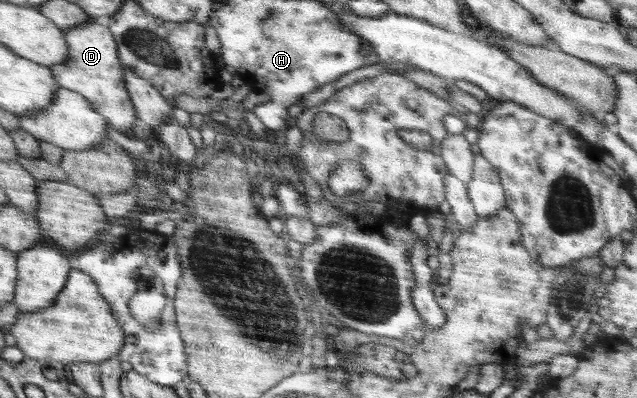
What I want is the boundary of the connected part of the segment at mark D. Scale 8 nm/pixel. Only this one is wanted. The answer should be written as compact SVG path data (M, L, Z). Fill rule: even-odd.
M94 19L87 24L73 26L63 31L69 48L66 62L50 68L53 78L60 87L81 94L92 108L107 119L107 124L124 134L133 134L138 130L138 118L129 91L123 81L124 65L120 62L112 33L101 20Z

